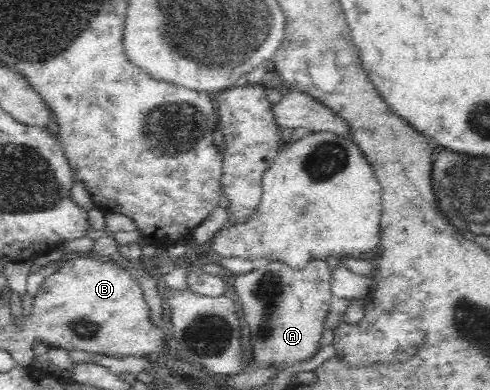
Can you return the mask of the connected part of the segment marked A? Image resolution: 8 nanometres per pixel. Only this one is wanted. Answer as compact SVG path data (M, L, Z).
M315 259L303 270L273 262L266 268L235 275L234 287L235 299L251 329L253 365L283 370L315 356L321 349L324 322L333 298L331 268L326 261Z

